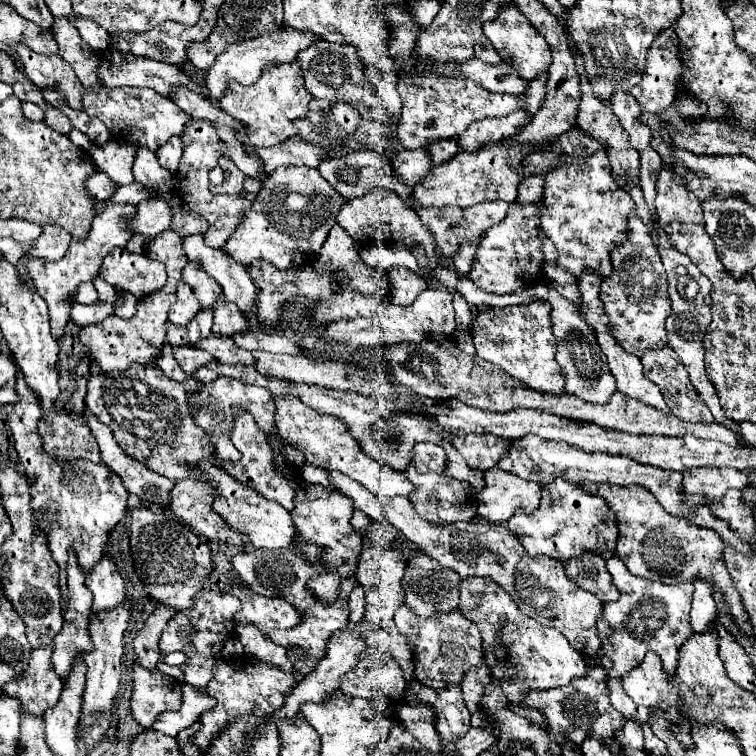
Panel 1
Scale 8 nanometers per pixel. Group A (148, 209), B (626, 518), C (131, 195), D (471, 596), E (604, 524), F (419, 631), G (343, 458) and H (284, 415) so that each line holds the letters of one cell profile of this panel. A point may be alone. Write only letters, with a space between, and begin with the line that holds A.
A
B
C
D
E
F
G H

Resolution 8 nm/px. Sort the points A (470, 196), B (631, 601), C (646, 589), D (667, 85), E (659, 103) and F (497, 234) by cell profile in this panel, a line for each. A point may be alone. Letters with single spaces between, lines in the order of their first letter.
A
B C
D E
F

